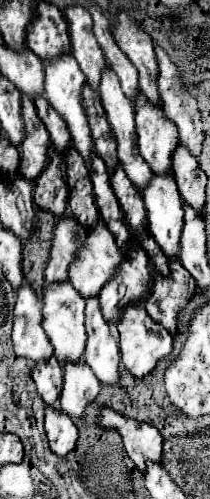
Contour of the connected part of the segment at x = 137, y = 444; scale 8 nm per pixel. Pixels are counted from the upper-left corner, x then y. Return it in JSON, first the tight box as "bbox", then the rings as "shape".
{"bbox":[98,409,162,473],"shape":[[[104,409],[98,423],[104,429],[118,429],[128,457],[142,473],[146,473],[146,461],[162,461],[162,435],[156,427],[120,417],[120,413],[112,409]]]}

